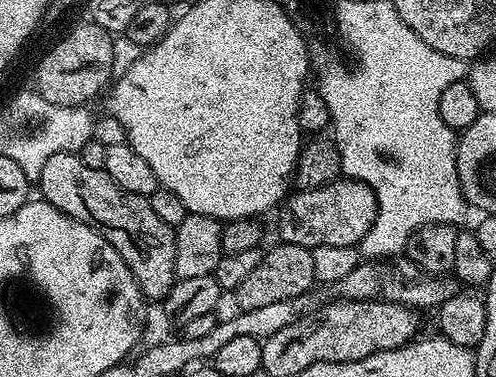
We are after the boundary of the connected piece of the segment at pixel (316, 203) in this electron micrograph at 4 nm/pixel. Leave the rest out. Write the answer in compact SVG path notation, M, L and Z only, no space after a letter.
M340 177L329 185L288 194L278 208L279 236L285 243L302 247L321 245L358 245L369 233L377 217L377 201L373 189L356 179Z

